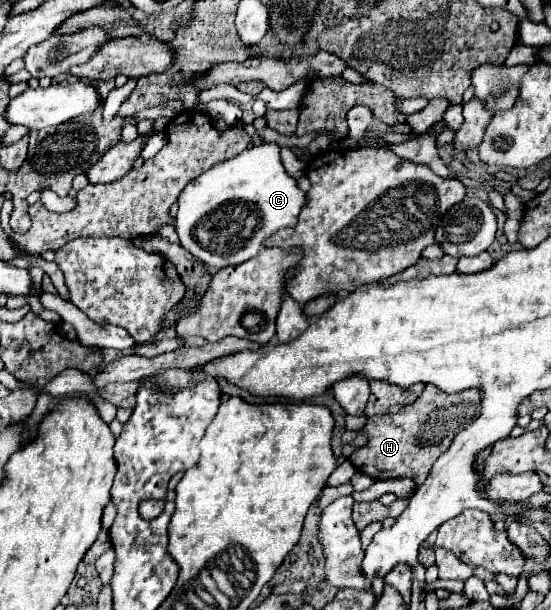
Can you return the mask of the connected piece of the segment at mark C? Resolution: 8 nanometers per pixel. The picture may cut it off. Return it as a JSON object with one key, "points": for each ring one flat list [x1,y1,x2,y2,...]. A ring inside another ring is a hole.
{"points":[[263,142,259,146,249,146,241,154,225,162,217,162,217,166,201,172,197,178,193,178,193,182,185,186,185,190,181,190,177,204,179,210,175,218,175,230,179,234,181,246,199,258,211,272,217,272,225,266,235,266,257,256,265,248,265,240,277,230,293,228,301,208,307,204,307,194,299,190,297,180,285,172,279,146,275,142],[229,202,241,204,241,216,235,222,243,222,245,228,227,244,219,244,215,242,217,230,223,230,229,224,205,224,213,222,205,216]]}

